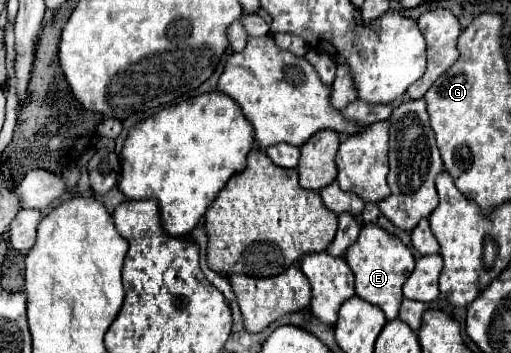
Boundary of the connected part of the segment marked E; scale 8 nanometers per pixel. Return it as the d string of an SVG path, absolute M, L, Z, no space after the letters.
M363 225L359 239L349 247L349 251L345 253L345 259L355 273L357 297L367 299L369 303L381 307L387 321L395 319L399 315L399 307L403 301L401 287L407 275L411 275L415 267L415 257L409 251L409 247L405 247L395 235L387 233L377 225Z

